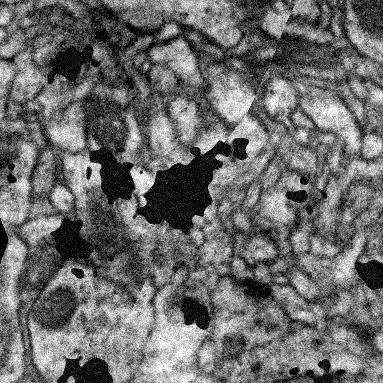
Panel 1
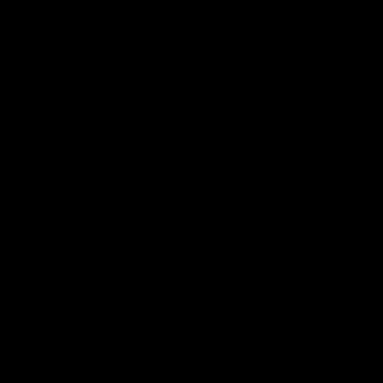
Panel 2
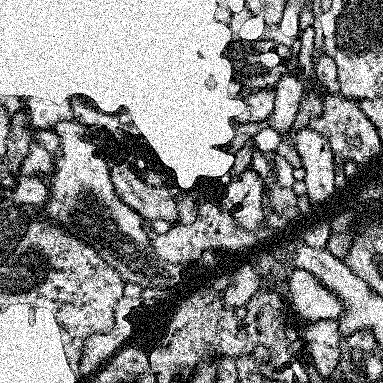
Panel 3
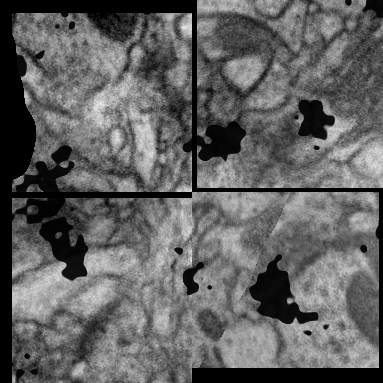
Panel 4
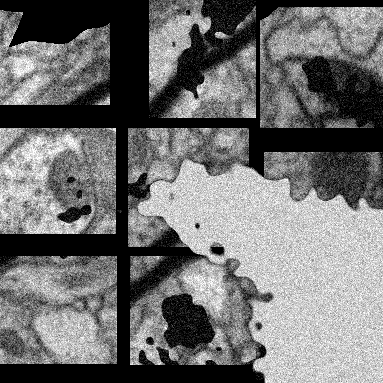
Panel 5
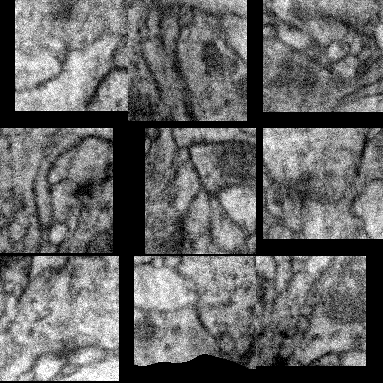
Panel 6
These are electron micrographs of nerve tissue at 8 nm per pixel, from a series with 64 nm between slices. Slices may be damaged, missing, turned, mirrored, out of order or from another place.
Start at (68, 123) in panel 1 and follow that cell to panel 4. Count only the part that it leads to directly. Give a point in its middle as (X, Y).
(375, 161)

